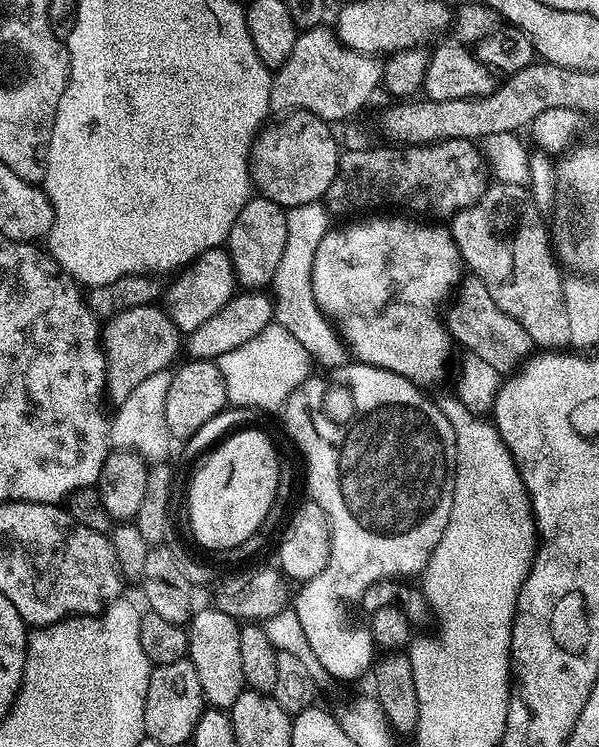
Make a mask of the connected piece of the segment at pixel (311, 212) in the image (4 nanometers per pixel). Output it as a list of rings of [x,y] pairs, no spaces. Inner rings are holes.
[[[317,202],[306,206],[294,206],[286,211],[286,248],[282,250],[282,262],[274,270],[270,285],[270,295],[274,305],[274,320],[311,354],[313,361],[321,369],[341,368],[346,363],[346,349],[340,333],[336,331],[331,320],[320,311],[312,293],[312,252],[322,242],[330,227],[330,213],[323,203]]]

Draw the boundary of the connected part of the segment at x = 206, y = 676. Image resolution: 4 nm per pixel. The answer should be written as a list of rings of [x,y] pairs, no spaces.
[[[208,606],[193,611],[192,619],[186,625],[188,634],[187,659],[198,670],[198,682],[202,682],[202,694],[211,707],[230,710],[238,702],[238,694],[246,691],[242,674],[242,657],[238,647],[240,624],[230,614]]]

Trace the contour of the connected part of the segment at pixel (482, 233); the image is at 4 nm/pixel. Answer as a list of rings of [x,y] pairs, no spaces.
[[[486,194],[477,204],[452,217],[450,231],[467,271],[477,276],[490,290],[496,305],[530,334],[533,345],[540,350],[564,350],[570,345],[570,325],[566,319],[562,268],[552,251],[550,228],[545,217],[540,217],[541,209],[535,203],[527,203],[492,204],[491,195]]]

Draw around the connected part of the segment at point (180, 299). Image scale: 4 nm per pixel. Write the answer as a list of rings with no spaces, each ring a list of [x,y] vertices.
[[[223,247],[211,248],[210,251],[202,253],[176,278],[177,280],[169,288],[167,285],[162,296],[162,304],[176,323],[177,328],[184,334],[202,326],[202,322],[206,322],[206,318],[214,318],[214,314],[218,314],[218,310],[222,310],[222,306],[226,306],[226,302],[232,299],[238,288],[232,263]]]

